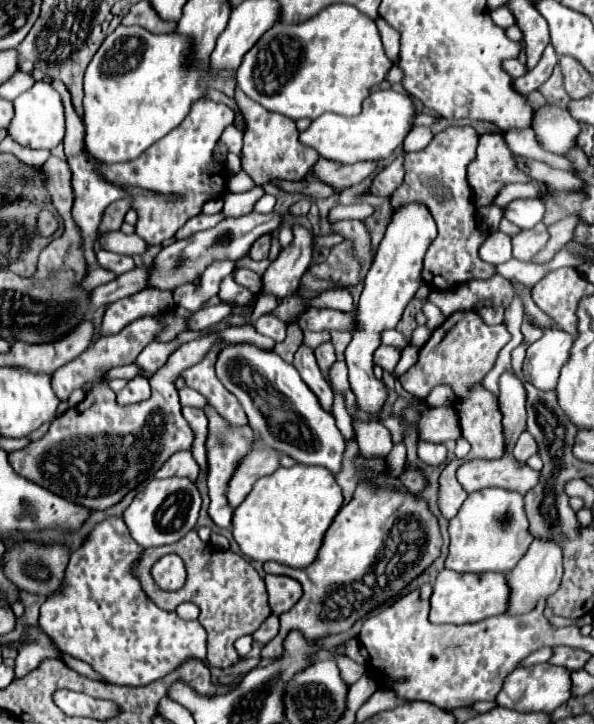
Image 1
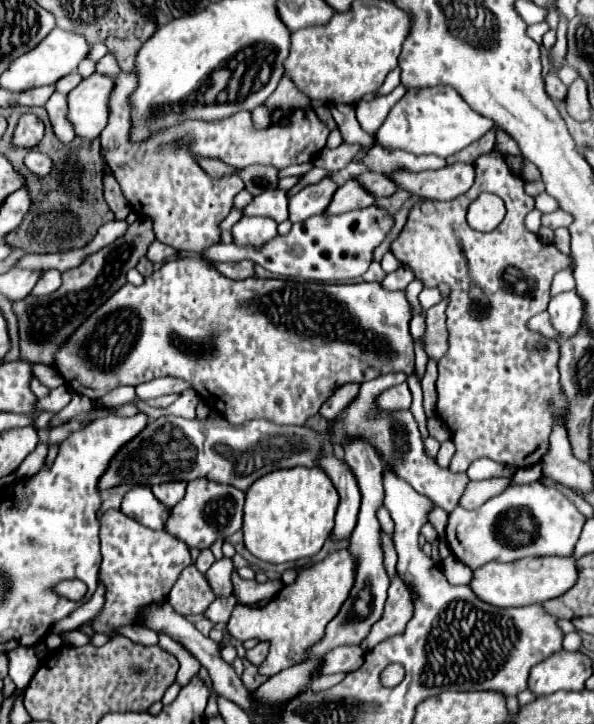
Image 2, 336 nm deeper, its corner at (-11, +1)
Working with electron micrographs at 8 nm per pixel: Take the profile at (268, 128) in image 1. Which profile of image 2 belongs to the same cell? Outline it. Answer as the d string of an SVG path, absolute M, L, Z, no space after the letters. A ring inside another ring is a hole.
M121 72L117 76L115 92L111 92L109 124L101 132L101 152L133 210L153 220L157 240L183 252L201 254L205 248L219 244L219 224L231 212L233 198L243 190L243 180L237 176L239 170L251 164L271 164L275 168L287 168L289 164L311 162L325 148L329 136L327 126L319 120L315 110L307 106L293 110L285 126L273 124L269 128L257 130L253 126L251 112L241 110L229 118L213 122L185 120L173 128L151 134L147 140L135 142L129 138L129 98L135 88L135 72ZM197 156L217 158L235 168L235 174L213 178L199 166L199 162L195 160Z

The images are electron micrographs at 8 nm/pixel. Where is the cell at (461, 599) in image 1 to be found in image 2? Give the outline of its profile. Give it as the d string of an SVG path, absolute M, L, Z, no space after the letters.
M543 556L543 558L521 558L517 562L491 562L475 570L471 580L473 592L487 604L509 608L509 606L529 606L541 604L551 598L563 596L577 582L577 558L575 556Z

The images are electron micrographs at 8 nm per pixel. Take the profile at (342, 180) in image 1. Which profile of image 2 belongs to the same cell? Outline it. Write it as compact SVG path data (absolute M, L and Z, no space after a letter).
M451 164L429 172L399 170L391 176L403 190L425 200L453 200L475 184L475 168L471 164Z

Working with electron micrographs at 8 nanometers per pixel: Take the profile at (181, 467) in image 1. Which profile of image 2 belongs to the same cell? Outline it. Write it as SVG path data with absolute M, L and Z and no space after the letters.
M167 482L167 484L157 484L157 486L151 486L151 492L155 494L155 498L167 506L167 508L173 508L181 498L183 498L183 492L185 492L185 484L183 482Z

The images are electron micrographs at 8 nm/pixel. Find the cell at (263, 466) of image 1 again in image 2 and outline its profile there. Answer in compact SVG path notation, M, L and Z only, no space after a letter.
M193 480L187 484L185 498L169 510L169 518L165 520L163 530L173 538L183 540L189 548L211 548L215 540L225 540L241 528L243 500L245 494L237 488L227 488L225 484L211 484L209 480Z

